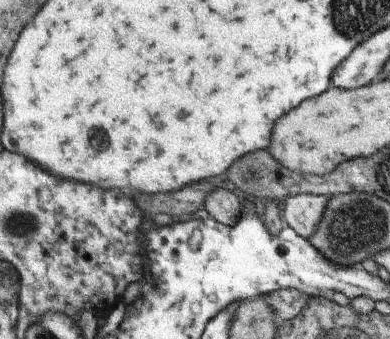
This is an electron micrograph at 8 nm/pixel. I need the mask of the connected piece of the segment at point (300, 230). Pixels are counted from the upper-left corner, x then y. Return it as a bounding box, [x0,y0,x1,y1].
[282,193,329,238]

